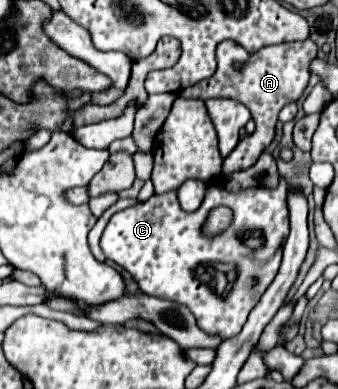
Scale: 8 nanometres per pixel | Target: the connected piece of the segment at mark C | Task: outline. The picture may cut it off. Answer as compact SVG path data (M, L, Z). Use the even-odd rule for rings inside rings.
M282 180L274 190L252 188L242 194L228 192L218 182L210 182L204 202L196 212L180 210L176 192L166 192L160 196L154 194L150 200L138 206L116 212L102 234L100 246L106 258L126 268L148 296L186 306L194 314L202 332L226 340L240 334L250 310L274 280L280 268L280 248L286 236L288 204L286 184ZM220 204L234 210L234 222L224 234L206 238L200 230L204 218L214 206ZM210 264L234 264L238 268L238 278L230 290L218 292L216 288L210 288L212 284L200 280L198 270Z

